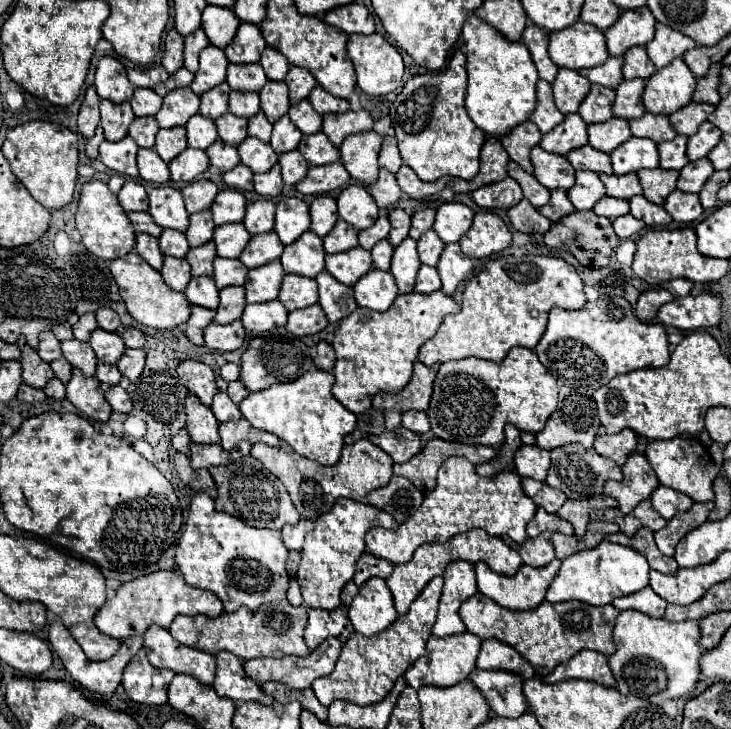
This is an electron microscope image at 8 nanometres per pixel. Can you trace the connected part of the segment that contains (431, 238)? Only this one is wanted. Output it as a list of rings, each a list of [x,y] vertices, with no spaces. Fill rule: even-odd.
[[[429,229],[421,235],[421,239],[417,241],[417,247],[419,247],[421,263],[435,267],[441,253],[443,253],[443,249],[445,249],[445,243],[439,239],[439,235],[433,229]]]

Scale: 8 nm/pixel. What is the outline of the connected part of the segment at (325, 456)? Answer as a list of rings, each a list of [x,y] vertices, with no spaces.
[[[313,367],[311,371],[307,371],[291,383],[279,383],[263,391],[249,393],[239,403],[239,407],[243,417],[255,429],[263,429],[277,435],[279,439],[287,441],[295,453],[307,459],[313,459],[321,465],[335,465],[341,457],[343,439],[355,429],[357,417],[333,397],[333,383],[333,373]]]

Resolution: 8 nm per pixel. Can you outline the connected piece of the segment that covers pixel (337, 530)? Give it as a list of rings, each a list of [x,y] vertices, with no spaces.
[[[339,499],[329,513],[315,521],[315,529],[305,537],[301,551],[303,559],[297,573],[297,583],[307,607],[333,611],[341,605],[341,589],[347,581],[353,579],[355,563],[365,553],[365,533],[371,527],[385,527],[395,531],[397,523],[389,513],[365,503],[357,503],[353,499]]]

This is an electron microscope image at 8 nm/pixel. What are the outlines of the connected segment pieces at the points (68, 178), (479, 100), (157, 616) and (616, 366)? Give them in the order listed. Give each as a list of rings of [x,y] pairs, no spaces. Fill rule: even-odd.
[[[29,121],[9,131],[1,151],[11,163],[11,169],[17,175],[17,179],[29,189],[31,197],[45,209],[55,211],[73,201],[79,163],[77,143],[77,135],[71,133],[67,127],[45,121]]]
[[[477,15],[467,17],[461,37],[467,47],[469,73],[465,107],[479,129],[501,137],[515,125],[527,121],[535,109],[535,85],[539,81],[535,63],[531,63],[531,55],[523,43],[507,43],[499,31],[489,27],[489,23],[483,23]]]
[[[155,571],[129,583],[123,583],[115,591],[115,597],[107,599],[107,603],[97,611],[95,625],[101,633],[123,641],[131,635],[143,635],[153,623],[167,629],[177,615],[219,617],[221,613],[223,613],[221,601],[211,591],[187,585],[179,571]]]
[[[609,297],[587,303],[579,311],[551,309],[547,331],[537,343],[535,353],[555,379],[589,383],[589,389],[599,389],[617,375],[641,367],[667,365],[671,349],[663,325],[637,319],[627,299]]]

